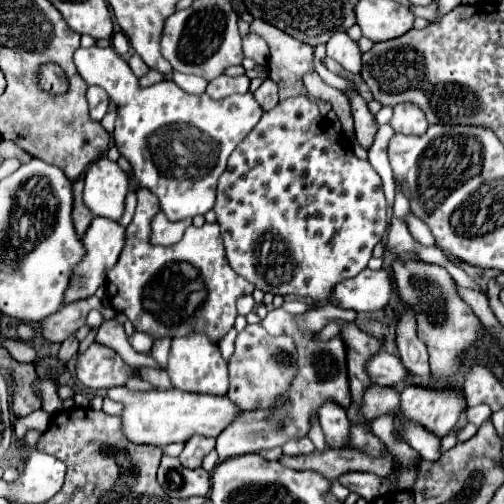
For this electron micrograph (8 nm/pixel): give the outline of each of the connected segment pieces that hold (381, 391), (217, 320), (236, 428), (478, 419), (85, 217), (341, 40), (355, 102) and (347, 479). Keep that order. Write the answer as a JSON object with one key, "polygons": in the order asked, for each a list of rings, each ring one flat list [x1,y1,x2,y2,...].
{"polygons":[[[372,386,366,390,362,398,362,416,368,420,376,420,382,414,392,412,398,416,400,410,400,392,394,388,384,388,384,386]],[[142,188,136,192,138,206,132,222,126,228,126,242,120,252,120,258,116,266,108,272,108,296,116,312,124,312,126,318,134,324,136,330,148,332,154,336,154,340,170,336,186,336,192,332,204,332,212,342,218,342,232,326,236,318,236,300,242,294,254,292,254,286,240,278,230,266,224,256,220,226,204,224,202,228,190,226,184,234,184,238,174,246,152,246,150,244,150,222,160,210,159,200,150,190]],[[284,308,270,310,268,316,262,320,262,326,272,336,286,334,296,342,298,372,292,386,288,388,288,394,284,394,284,398,280,398,276,406,270,406,270,410,240,412,240,418,230,422,230,426,226,426,220,432,220,436,216,438,216,450,220,460,240,456,240,454,250,454,250,452,270,450,276,446,284,446,284,442,288,440,308,436,312,416,316,416,320,406,328,400,342,406,344,410,350,406,348,372,344,370,344,338,340,338,340,334,330,340,318,340,316,332,300,330,294,320,294,314,286,312]],[[480,404,480,406,474,406,474,408,468,408,466,410,466,416,468,416,468,422,480,426,484,420,488,420,492,416,490,408,486,404]],[[78,178,76,182,74,182,74,186,72,186,72,190,74,190,74,210,72,210,72,220,74,220,74,228,76,228,76,234,82,238,84,236,84,232,86,232,86,228,90,226,90,222,92,222,92,214,90,214,90,210,84,206,84,202,82,202,82,188,84,188,84,182,82,182,82,178]],[[336,32,328,42,326,42,326,54,334,58,344,70,358,74,362,70,360,62,360,48,358,44,346,34,346,32]],[[346,92,352,104,352,114,354,114,354,126,356,126,356,140,364,150,370,150,374,136,378,132,378,124,374,114,368,110,364,98,356,92]],[[348,472,348,474,342,474,342,478,338,478,340,484,344,484,350,492,356,492,358,496,362,496,364,500,374,500,380,492,380,484,382,484,382,478,380,476,374,476,374,474,368,474,368,472]]]}

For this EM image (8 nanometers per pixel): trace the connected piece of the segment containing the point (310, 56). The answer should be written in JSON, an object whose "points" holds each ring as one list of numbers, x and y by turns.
{"points":[[252,20,250,32,260,34,260,38,264,38,270,46,268,74,280,86,280,100,306,94,302,76,308,70,314,70,314,48,266,24,264,20]]}

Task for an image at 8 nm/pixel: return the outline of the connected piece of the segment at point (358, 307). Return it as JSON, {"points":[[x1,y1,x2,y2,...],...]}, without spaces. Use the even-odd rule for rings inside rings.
{"points":[[364,268,356,278,348,278,332,290,332,304,344,310,374,312,388,304,392,294,392,278,382,270]]}

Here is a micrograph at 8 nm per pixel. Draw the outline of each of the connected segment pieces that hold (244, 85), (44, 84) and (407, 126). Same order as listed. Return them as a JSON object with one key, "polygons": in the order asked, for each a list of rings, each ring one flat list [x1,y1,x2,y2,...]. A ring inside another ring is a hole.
{"polygons":[[[244,74,244,76,218,76,216,80,212,80,206,88,208,96,212,100,222,100,230,94,244,94,248,92,248,86,250,86,250,78]],[[52,62,40,66,38,84,42,90,50,94,62,94,68,90,68,78,64,78,64,72,60,70,60,66,54,66]],[[402,102,394,106,394,116,390,120,390,126,398,130,400,134,424,134,428,128,428,120,424,112,410,102]]]}

